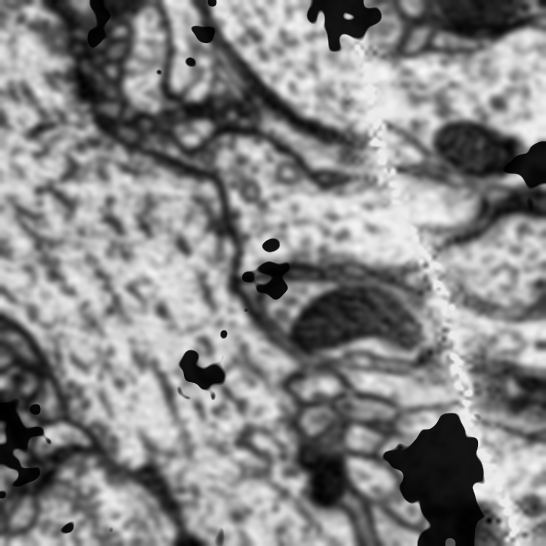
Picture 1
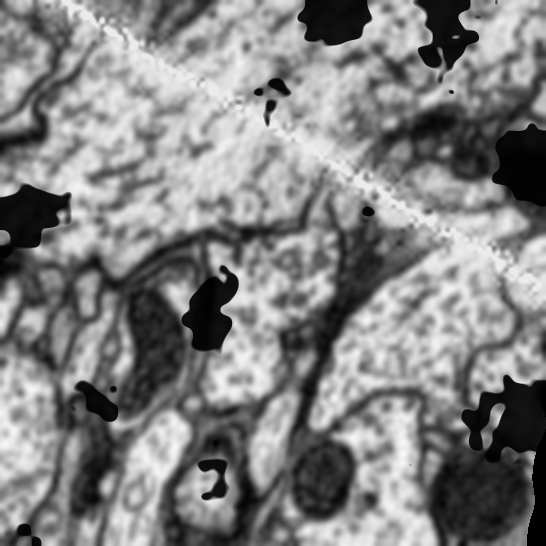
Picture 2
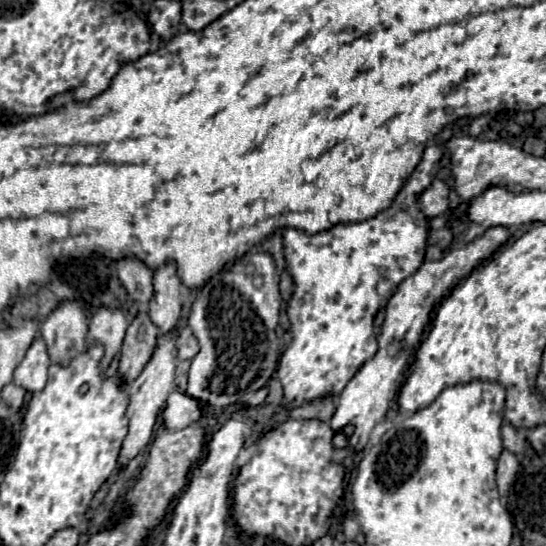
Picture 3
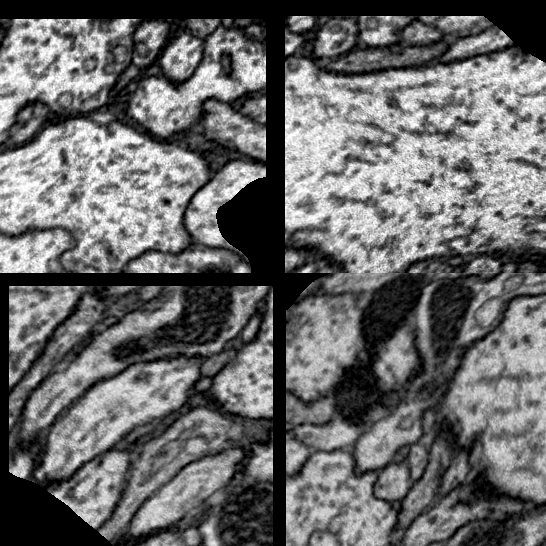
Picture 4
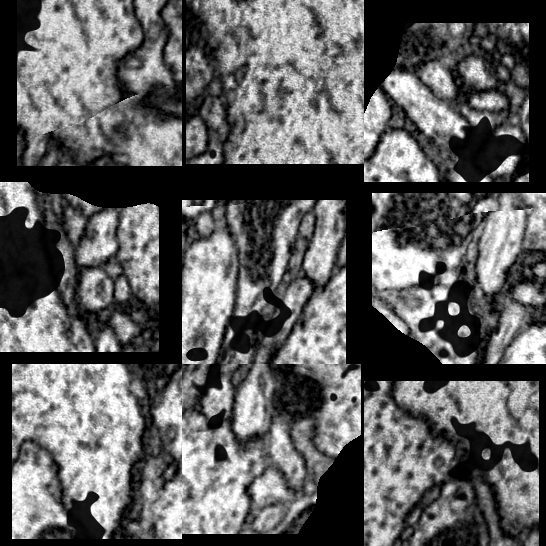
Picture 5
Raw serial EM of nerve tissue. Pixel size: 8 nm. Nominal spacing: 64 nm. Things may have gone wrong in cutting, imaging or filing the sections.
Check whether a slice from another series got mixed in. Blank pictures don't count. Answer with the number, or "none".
none

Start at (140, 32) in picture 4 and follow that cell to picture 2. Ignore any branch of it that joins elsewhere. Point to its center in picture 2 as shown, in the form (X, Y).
(346, 203)

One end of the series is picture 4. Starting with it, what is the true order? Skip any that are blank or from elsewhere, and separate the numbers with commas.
4, 5, 2, 1, 3

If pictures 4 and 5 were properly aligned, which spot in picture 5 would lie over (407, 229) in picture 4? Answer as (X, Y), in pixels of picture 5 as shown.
(273, 132)

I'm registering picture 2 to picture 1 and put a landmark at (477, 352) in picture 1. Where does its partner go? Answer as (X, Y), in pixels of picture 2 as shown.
(129, 471)

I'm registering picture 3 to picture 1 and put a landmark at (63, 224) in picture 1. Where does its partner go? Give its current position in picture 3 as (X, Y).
(369, 51)

